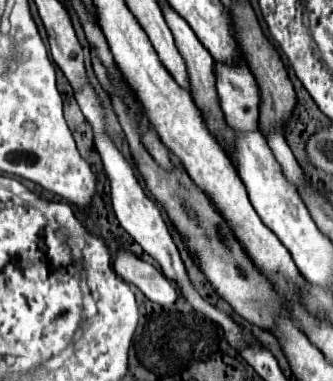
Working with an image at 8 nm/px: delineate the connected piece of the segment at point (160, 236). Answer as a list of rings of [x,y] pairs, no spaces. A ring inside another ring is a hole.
[[[86,81],[78,91],[74,91],[74,97],[76,97],[76,101],[78,101],[78,105],[80,105],[80,109],[82,109],[84,117],[86,117],[86,121],[90,123],[90,127],[92,127],[92,131],[94,131],[94,147],[96,147],[96,151],[100,153],[102,163],[104,163],[104,171],[106,171],[106,175],[108,175],[108,179],[110,179],[112,207],[114,207],[114,213],[116,213],[120,225],[126,229],[126,233],[128,233],[138,245],[142,245],[142,249],[144,249],[150,257],[154,257],[154,259],[160,263],[164,275],[166,275],[168,279],[174,279],[174,283],[176,283],[176,285],[180,287],[180,291],[182,291],[182,297],[192,305],[192,309],[196,309],[196,311],[200,311],[200,313],[208,315],[212,321],[216,321],[218,325],[222,325],[224,331],[226,331],[228,343],[230,343],[234,349],[240,349],[240,345],[244,343],[244,339],[242,339],[238,327],[236,327],[228,317],[222,317],[222,313],[218,313],[218,309],[214,309],[214,305],[210,305],[206,299],[202,299],[200,293],[196,291],[196,287],[190,283],[188,273],[186,273],[186,267],[184,267],[182,257],[180,257],[180,251],[178,251],[178,247],[176,247],[176,243],[174,243],[174,239],[172,239],[172,233],[170,233],[170,229],[168,229],[168,223],[166,223],[162,211],[160,211],[158,205],[146,195],[144,187],[140,185],[140,181],[138,181],[138,177],[136,177],[134,165],[126,161],[126,157],[120,153],[120,149],[116,147],[114,139],[112,139],[112,137],[108,135],[108,131],[106,131],[106,111],[104,111],[104,107],[102,107],[102,101],[100,101],[96,89],[92,87],[92,83]]]

